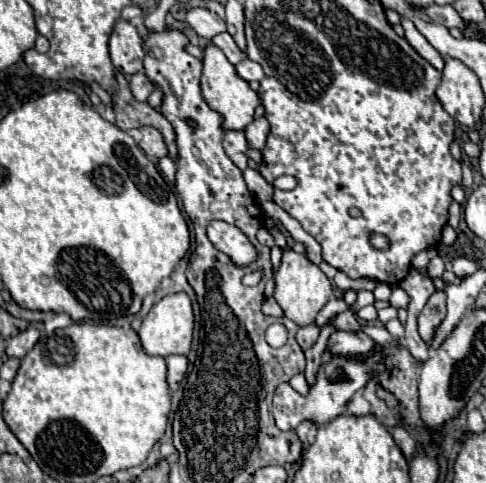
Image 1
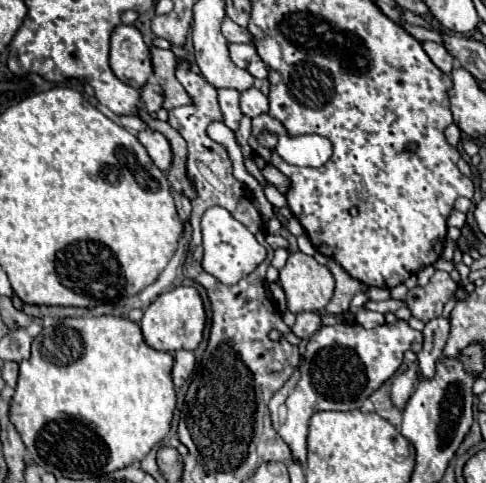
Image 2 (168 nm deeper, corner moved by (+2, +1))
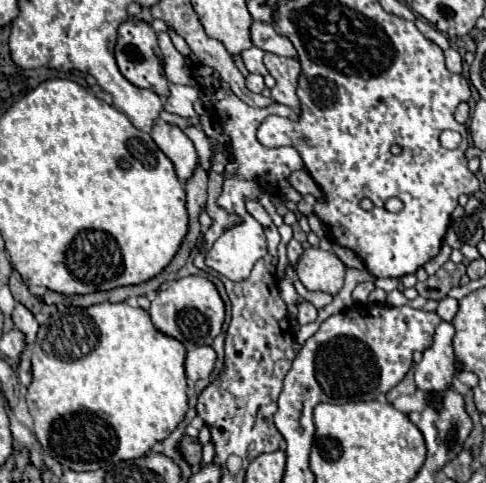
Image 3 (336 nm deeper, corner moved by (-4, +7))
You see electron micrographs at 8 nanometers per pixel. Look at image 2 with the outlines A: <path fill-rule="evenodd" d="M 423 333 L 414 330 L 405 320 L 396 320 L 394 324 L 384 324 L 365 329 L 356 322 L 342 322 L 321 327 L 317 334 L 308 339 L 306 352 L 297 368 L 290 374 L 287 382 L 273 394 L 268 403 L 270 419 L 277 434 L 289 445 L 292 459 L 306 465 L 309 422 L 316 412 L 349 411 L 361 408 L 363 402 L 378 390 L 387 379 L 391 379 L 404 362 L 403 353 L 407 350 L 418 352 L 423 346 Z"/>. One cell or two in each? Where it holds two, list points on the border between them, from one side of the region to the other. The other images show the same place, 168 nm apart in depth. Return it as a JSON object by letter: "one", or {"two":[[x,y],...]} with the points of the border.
{"A":"one"}

